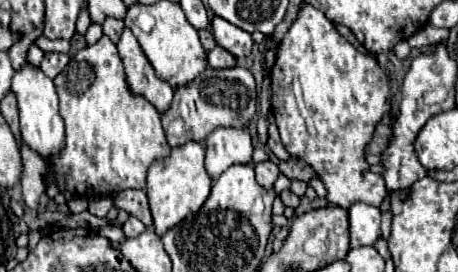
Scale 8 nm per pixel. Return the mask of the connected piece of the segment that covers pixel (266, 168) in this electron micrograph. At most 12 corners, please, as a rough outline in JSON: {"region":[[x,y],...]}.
{"region":[[272,161],[256,163],[256,181],[270,189],[280,175]]}

